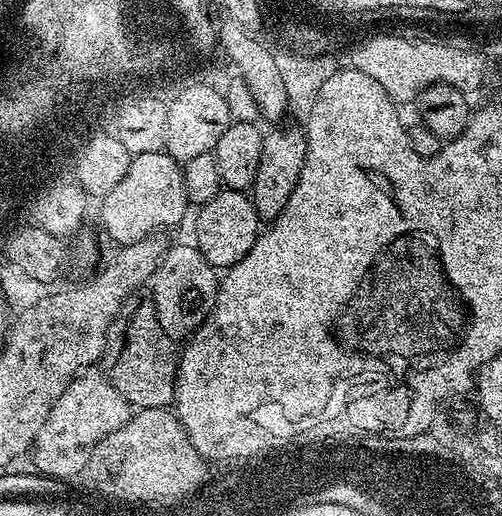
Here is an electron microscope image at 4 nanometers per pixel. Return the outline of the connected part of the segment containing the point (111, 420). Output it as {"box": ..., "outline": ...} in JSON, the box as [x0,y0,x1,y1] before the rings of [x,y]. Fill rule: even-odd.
{"box":[35,370,134,480],"outline":[[[85,370],[72,379],[70,386],[74,386],[70,402],[58,398],[58,402],[54,402],[54,406],[46,418],[48,424],[52,420],[54,420],[54,424],[56,424],[56,420],[60,420],[62,422],[60,432],[46,432],[46,430],[58,430],[56,426],[42,428],[42,430],[38,430],[35,443],[37,449],[47,448],[44,457],[40,460],[39,473],[63,480],[69,478],[68,476],[78,475],[83,468],[85,471],[91,463],[92,453],[98,446],[98,442],[102,442],[102,438],[106,438],[106,434],[114,434],[114,430],[126,426],[126,422],[134,411],[132,405],[126,402],[126,398],[122,398],[122,394],[118,394],[118,390],[114,390],[114,386],[110,386],[103,371]]]}

